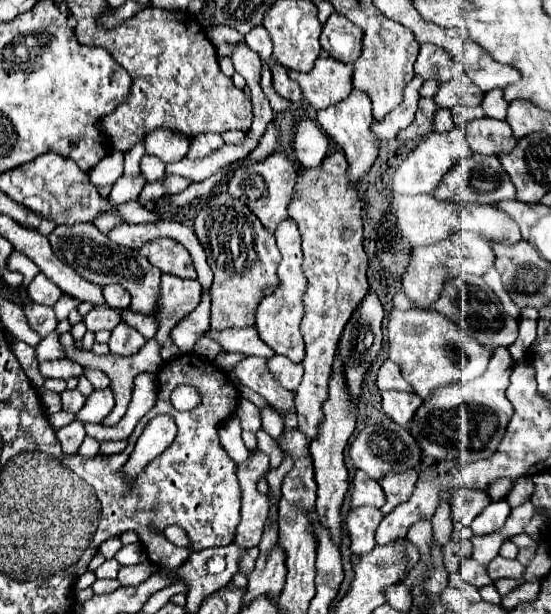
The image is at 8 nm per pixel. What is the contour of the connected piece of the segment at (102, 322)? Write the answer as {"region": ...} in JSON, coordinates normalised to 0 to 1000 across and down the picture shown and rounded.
{"region":[[[171,500],[156,516],[152,529],[160,539],[185,539],[185,536],[207,536],[218,526],[218,507],[203,500]]]}

